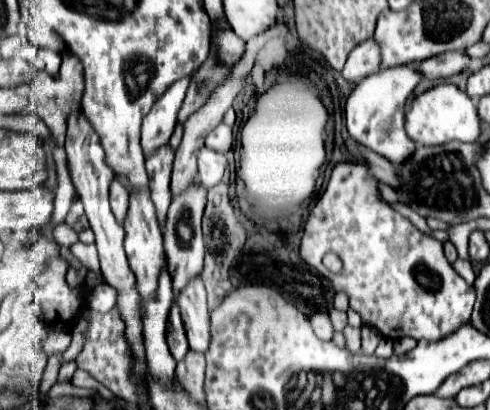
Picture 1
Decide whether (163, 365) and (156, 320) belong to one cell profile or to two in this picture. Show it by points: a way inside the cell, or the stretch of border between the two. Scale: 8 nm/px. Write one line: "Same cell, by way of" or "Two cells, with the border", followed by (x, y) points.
Same cell, by way of (157, 343)

